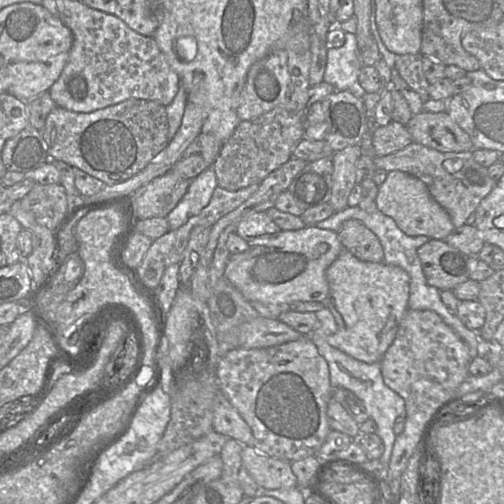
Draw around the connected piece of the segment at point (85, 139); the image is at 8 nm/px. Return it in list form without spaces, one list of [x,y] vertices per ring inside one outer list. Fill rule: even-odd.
[[[130,98],[115,105],[90,113],[80,113],[55,107],[47,116],[41,131],[46,150],[52,161],[63,161],[101,180],[105,185],[121,183],[142,171],[168,144],[168,118],[166,107],[159,102]]]

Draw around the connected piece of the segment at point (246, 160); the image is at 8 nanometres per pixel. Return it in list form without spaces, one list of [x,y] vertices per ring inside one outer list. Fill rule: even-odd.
[[[322,81],[310,86],[295,111],[277,107],[250,121],[241,121],[232,136],[223,143],[213,163],[218,186],[228,191],[237,191],[252,184],[260,184],[271,172],[290,160],[295,147],[304,138],[308,109],[335,91],[331,84]]]

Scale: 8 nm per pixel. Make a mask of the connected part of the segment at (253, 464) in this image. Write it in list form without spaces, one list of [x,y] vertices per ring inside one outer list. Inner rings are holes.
[[[243,445],[241,457],[245,468],[260,487],[280,489],[298,486],[292,462],[270,457],[249,445]]]

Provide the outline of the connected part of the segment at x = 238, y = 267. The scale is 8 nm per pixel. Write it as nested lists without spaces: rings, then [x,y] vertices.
[[[306,226],[300,230],[280,231],[264,245],[250,246],[248,250],[229,257],[224,277],[250,302],[290,305],[294,302],[324,302],[329,295],[326,270],[344,249],[336,232]]]

